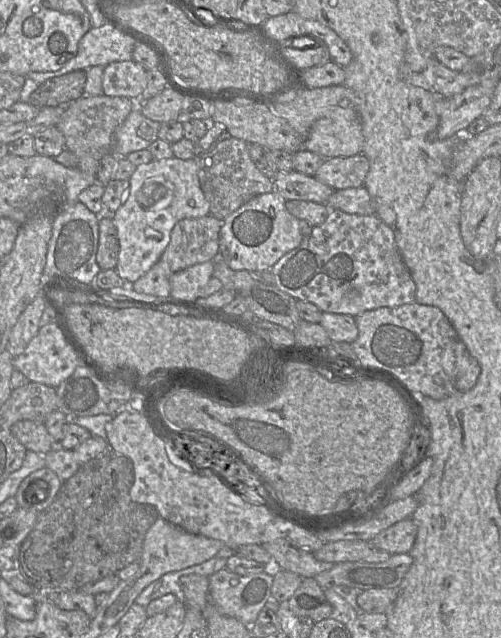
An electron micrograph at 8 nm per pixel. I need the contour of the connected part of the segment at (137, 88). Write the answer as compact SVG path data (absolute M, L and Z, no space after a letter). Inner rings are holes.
M133 59L108 64L103 73L103 94L139 100L147 86L147 70Z

